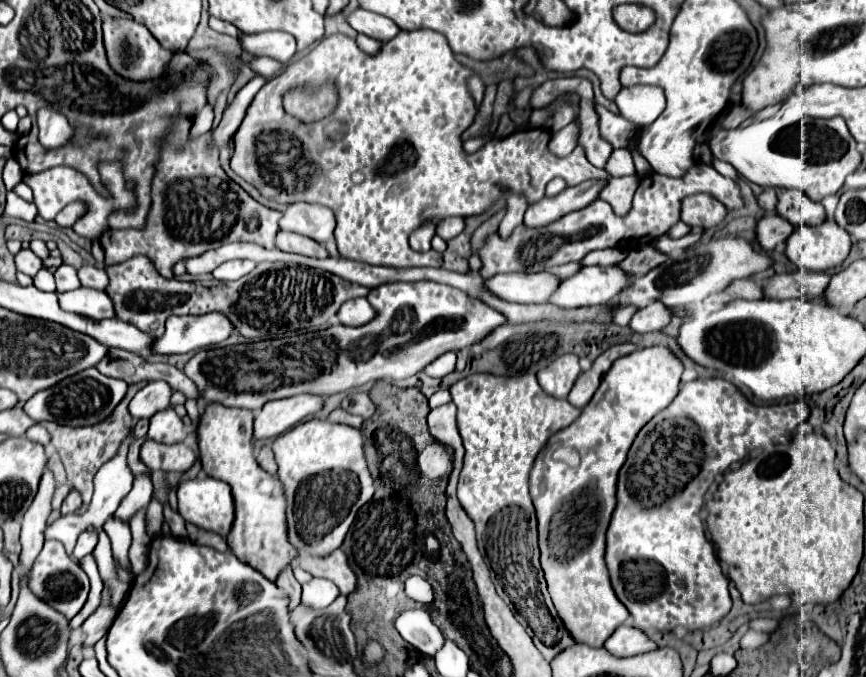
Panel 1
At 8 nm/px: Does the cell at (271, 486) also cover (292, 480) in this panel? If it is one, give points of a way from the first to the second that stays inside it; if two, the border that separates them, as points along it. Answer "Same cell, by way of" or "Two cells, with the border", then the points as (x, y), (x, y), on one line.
Two cells, with the border (276, 475), (283, 483), (286, 492), (288, 537), (291, 544), (298, 548), (298, 555), (300, 557)

